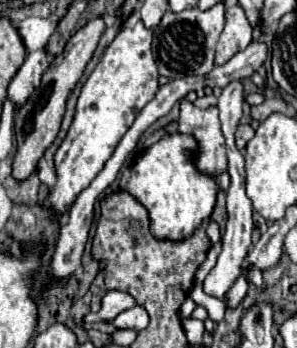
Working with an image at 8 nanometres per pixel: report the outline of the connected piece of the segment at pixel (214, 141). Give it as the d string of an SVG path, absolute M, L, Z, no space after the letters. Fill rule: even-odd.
M183 99L177 131L193 135L197 139L199 153L197 153L195 163L203 173L219 175L221 171L227 169L225 135L221 131L217 107L197 109L193 103Z

